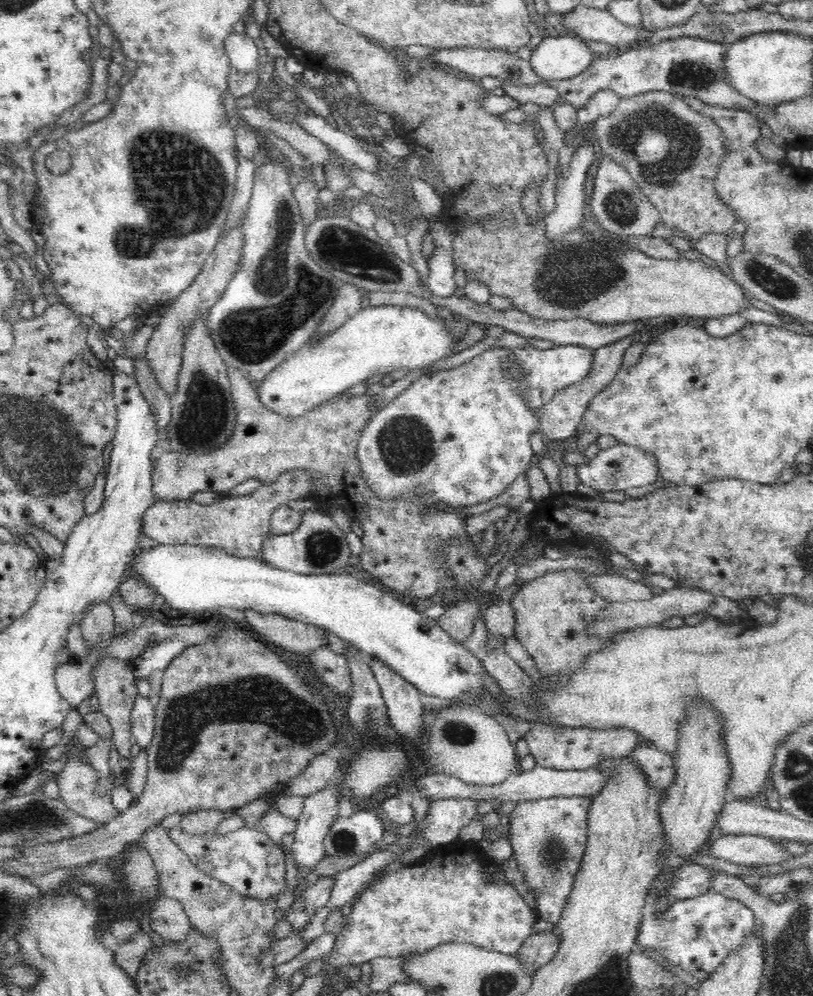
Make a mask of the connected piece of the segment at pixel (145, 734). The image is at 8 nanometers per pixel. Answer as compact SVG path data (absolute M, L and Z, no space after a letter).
M138 694L134 699L131 712L131 734L136 740L137 748L148 748L151 745L155 729L156 709L152 700Z

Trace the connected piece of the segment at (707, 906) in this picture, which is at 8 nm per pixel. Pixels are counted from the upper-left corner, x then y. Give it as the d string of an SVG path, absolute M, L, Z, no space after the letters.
M712 890L695 898L675 900L663 909L654 906L654 912L642 915L637 934L636 949L656 952L670 964L693 974L698 980L708 980L728 954L738 950L754 934L754 913L742 902L715 895Z

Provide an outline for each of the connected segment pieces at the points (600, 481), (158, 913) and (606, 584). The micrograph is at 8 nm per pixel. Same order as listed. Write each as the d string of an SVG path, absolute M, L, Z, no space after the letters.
M617 444L611 448L602 449L589 463L576 465L575 469L581 482L581 488L603 490L623 490L634 486L659 484L658 463L655 456L650 456L634 446Z
M158 898L149 914L150 927L170 941L184 942L192 930L192 923L184 907L176 900Z
M603 574L588 576L588 585L598 591L598 595L609 600L609 602L628 602L630 600L650 600L655 595L642 582L634 582L628 578Z

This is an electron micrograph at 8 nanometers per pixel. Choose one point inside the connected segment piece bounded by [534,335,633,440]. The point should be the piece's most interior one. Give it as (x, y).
(559, 419)

